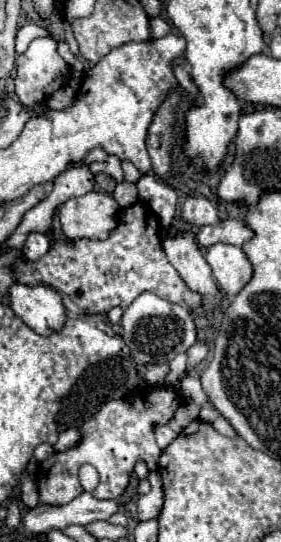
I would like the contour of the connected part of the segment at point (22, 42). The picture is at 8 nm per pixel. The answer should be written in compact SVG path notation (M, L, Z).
M28 20L28 24L22 24L18 34L16 34L16 54L22 54L26 52L28 44L34 40L34 38L42 38L42 36L52 36L46 28L34 24L32 20Z

